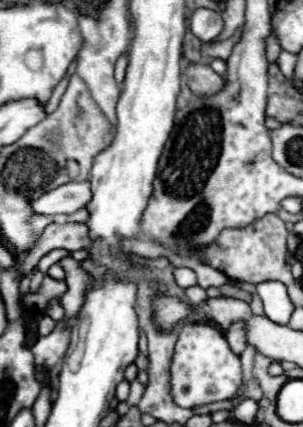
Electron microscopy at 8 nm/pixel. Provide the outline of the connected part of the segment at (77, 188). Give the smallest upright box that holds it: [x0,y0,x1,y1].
[32,181,90,215]

